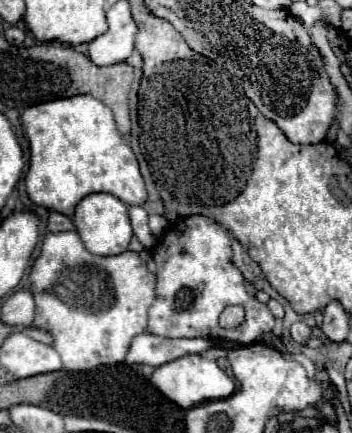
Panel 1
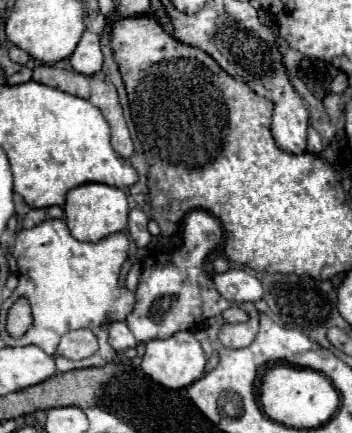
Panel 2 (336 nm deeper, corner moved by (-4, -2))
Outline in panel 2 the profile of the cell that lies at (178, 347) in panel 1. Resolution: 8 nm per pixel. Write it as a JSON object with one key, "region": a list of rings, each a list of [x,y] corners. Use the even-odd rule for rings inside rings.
{"region":[[[112,323],[110,325],[110,345],[116,351],[128,351],[128,349],[136,349],[138,341],[134,339],[132,331],[126,327],[126,323]]]}

